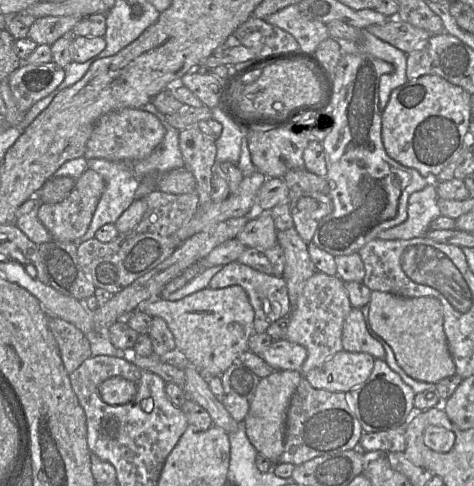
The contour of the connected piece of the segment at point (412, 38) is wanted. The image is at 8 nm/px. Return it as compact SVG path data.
M390 18L385 24L371 25L366 29L377 38L393 45L406 54L432 37L426 30L396 18Z

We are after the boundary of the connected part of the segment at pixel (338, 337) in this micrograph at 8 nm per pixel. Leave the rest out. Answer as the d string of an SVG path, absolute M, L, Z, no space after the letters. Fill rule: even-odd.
M317 271L307 280L296 306L289 314L289 325L285 336L285 339L303 346L307 351L307 358L300 369L302 377L343 350L343 323L352 308L344 282L337 275L330 276Z

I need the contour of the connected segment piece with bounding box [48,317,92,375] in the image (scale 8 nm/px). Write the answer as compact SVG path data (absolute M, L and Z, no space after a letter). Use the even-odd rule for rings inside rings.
M50 317L48 327L57 342L64 368L70 375L92 356L90 343L81 330L60 318Z

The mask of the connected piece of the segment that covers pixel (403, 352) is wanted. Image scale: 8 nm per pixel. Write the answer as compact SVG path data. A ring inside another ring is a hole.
M372 291L369 322L372 330L392 348L399 366L413 379L436 384L456 374L443 327L443 307L437 298L409 298L389 292Z

